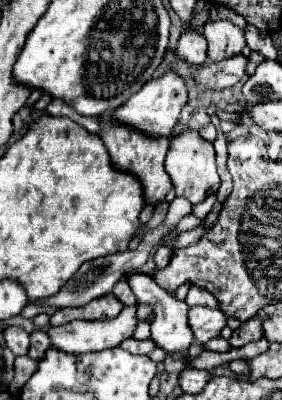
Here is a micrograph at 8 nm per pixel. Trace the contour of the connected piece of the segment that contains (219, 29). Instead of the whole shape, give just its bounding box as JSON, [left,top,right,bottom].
[203,20,245,62]

